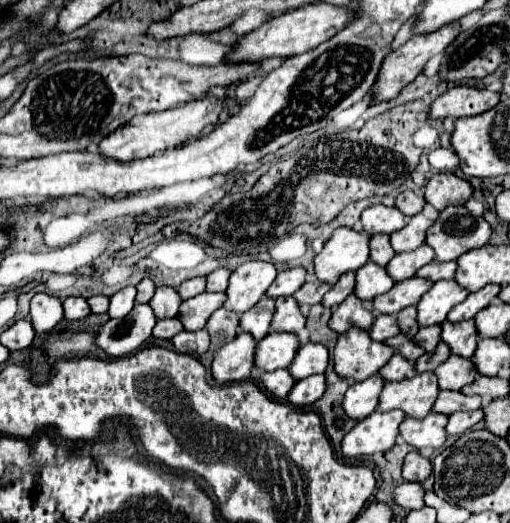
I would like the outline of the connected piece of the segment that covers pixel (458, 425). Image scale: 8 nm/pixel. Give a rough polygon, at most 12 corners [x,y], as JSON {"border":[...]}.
{"border":[[481,409],[453,413],[447,435],[461,435],[481,419]]}

